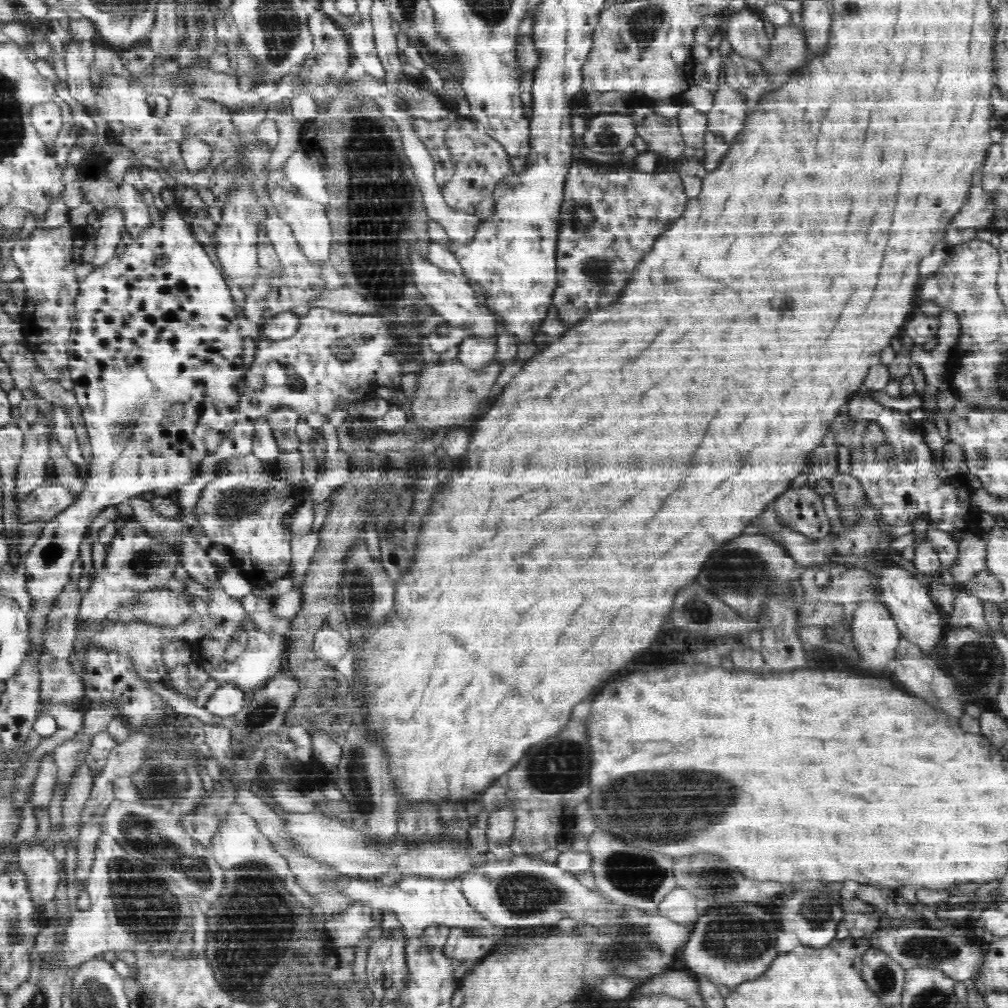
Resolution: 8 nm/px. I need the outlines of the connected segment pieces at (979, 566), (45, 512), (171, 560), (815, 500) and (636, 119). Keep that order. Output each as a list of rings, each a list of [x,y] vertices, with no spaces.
[[[959,532],[959,556],[956,566],[950,569],[955,584],[963,585],[979,570],[986,569],[987,540],[971,532]]]
[[[42,486],[32,489],[25,494],[23,499],[17,500],[16,518],[18,518],[18,526],[22,524],[46,524],[50,520],[54,520],[58,514],[66,510],[75,500],[69,490],[60,486]]]
[[[139,524],[118,530],[112,544],[108,547],[106,568],[95,574],[92,585],[83,593],[80,602],[76,620],[76,636],[71,644],[70,656],[66,660],[70,664],[72,675],[81,684],[81,695],[66,705],[79,710],[85,710],[90,706],[88,693],[86,693],[86,679],[84,679],[87,674],[87,657],[93,646],[92,642],[100,634],[103,634],[106,616],[110,611],[118,611],[119,604],[131,611],[130,602],[134,600],[136,592],[142,592],[148,588],[164,587],[165,583],[173,576],[172,572],[176,566],[175,554],[176,552],[167,548],[165,544],[150,540]]]
[[[806,484],[787,490],[773,502],[770,509],[785,530],[825,543],[830,526],[822,497],[815,487]]]
[[[632,104],[629,118],[634,122],[636,134],[642,137],[648,144],[648,150],[654,151],[659,156],[666,156],[673,160],[680,160],[684,158],[682,154],[687,151],[685,141],[680,129],[679,116],[660,116],[660,114],[654,114],[648,106]]]

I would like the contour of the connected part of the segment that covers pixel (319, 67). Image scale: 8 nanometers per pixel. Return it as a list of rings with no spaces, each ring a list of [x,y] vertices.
[[[316,6],[309,8],[307,25],[313,40],[313,49],[308,53],[304,60],[302,78],[310,78],[312,86],[319,85],[321,82],[340,81],[346,76],[346,70],[350,68],[354,60],[354,51],[352,51],[353,42],[350,37],[350,30],[344,29],[336,21],[332,20],[326,12],[316,10]]]

